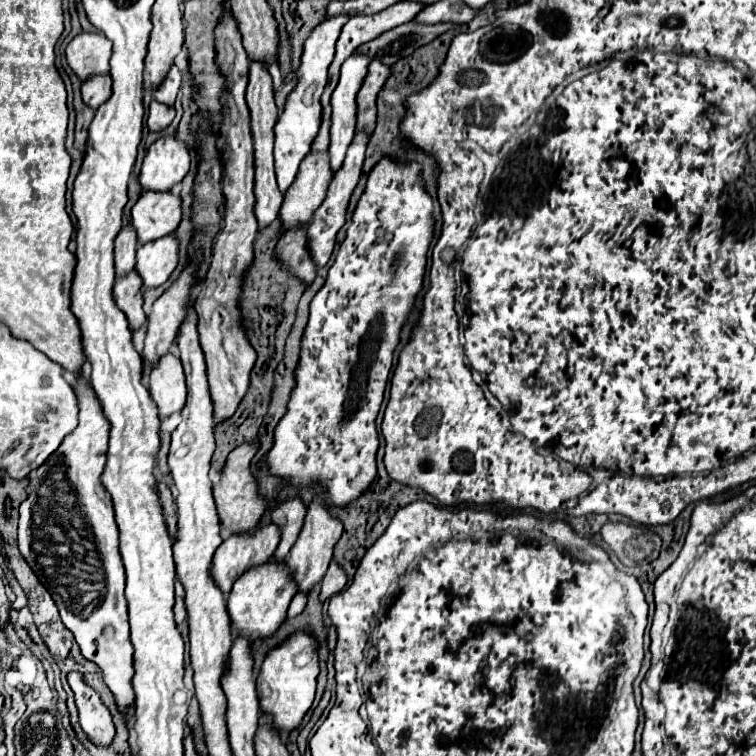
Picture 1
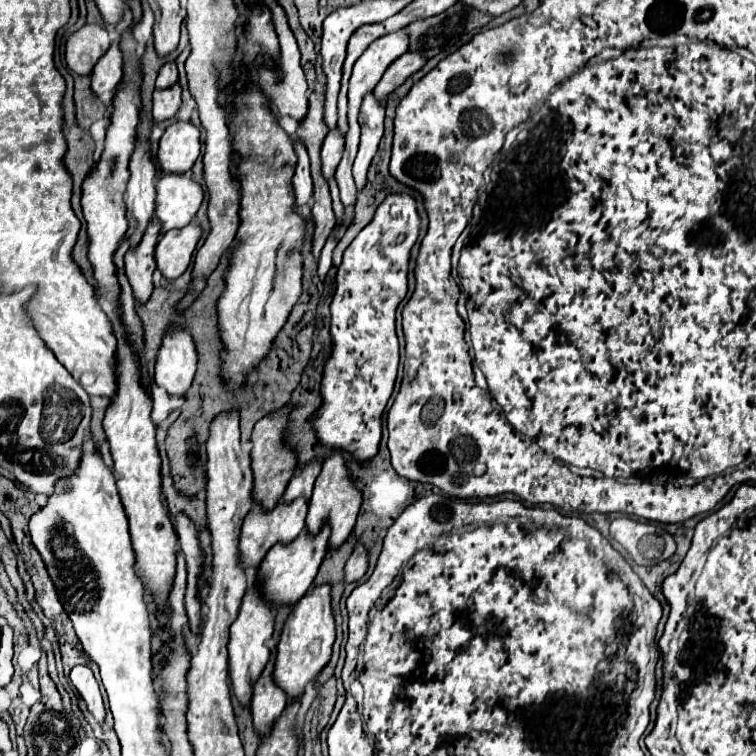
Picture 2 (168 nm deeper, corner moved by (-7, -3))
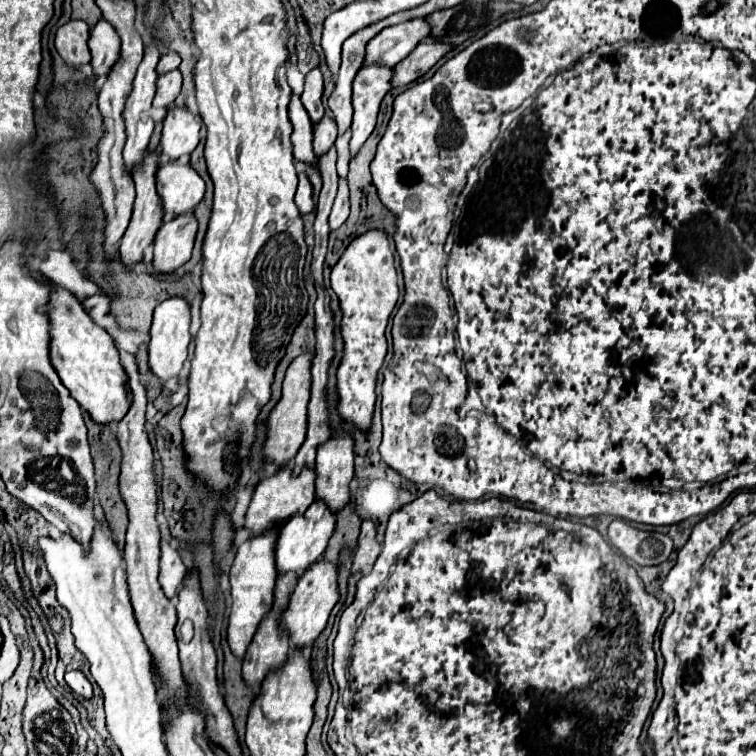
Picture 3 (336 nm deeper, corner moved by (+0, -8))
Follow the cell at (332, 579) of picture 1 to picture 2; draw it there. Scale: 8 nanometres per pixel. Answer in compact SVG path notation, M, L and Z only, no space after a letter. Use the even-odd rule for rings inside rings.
M356 545L344 565L344 585L358 581L368 569L368 553L362 545Z

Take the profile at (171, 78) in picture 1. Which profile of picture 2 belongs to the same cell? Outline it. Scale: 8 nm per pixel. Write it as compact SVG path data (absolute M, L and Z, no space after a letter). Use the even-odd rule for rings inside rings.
M166 63L162 69L160 69L160 75L156 79L156 89L160 87L172 87L172 83L178 83L178 69L176 69L176 63Z

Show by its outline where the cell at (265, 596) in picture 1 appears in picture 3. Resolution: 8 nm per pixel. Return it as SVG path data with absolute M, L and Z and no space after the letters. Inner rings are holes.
M315 500L311 504L311 508L307 508L301 516L289 518L285 524L281 524L281 532L279 532L279 540L277 540L277 550L275 550L275 560L277 560L277 570L281 574L293 570L297 574L303 574L313 562L317 562L325 548L327 542L335 530L335 522L337 516L335 512L329 512L329 508L325 508L325 504L321 504L321 500Z

